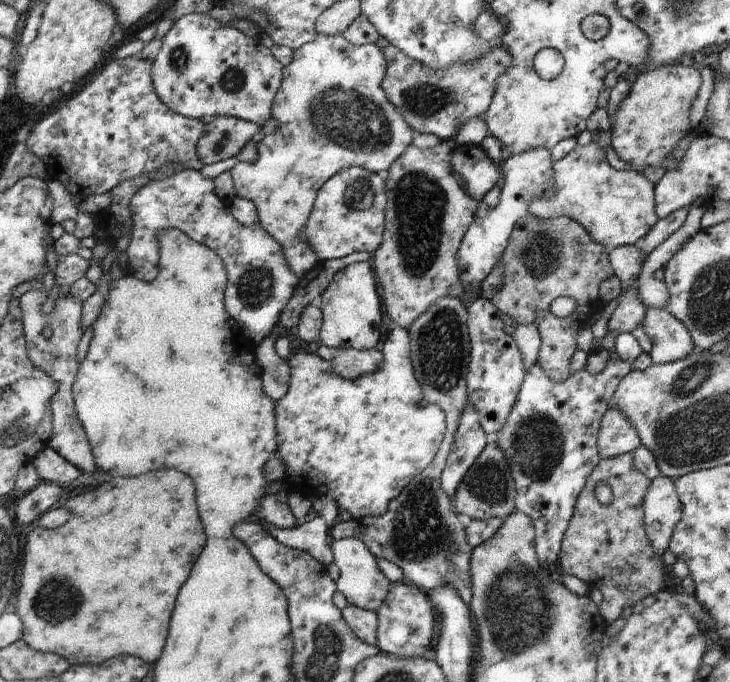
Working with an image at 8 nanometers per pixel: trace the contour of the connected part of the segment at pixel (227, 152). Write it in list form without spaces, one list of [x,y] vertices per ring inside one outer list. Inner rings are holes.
[[[214,116],[206,121],[204,134],[196,144],[202,164],[214,164],[236,156],[258,133],[258,125],[229,116]]]

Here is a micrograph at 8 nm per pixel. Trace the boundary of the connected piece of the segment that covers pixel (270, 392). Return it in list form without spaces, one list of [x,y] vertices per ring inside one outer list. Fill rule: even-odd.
[[[277,329],[270,333],[260,345],[256,346],[256,362],[262,367],[261,379],[264,392],[273,401],[280,400],[288,392],[290,384],[290,370],[288,363],[280,358],[274,350],[274,342],[279,337]]]

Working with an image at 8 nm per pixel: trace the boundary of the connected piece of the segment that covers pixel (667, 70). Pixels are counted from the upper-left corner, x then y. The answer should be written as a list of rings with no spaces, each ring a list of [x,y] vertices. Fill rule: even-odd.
[[[691,62],[660,66],[638,74],[626,98],[616,108],[611,122],[611,146],[620,160],[643,173],[650,166],[665,168],[664,162],[684,136],[691,131],[690,106],[702,80]]]

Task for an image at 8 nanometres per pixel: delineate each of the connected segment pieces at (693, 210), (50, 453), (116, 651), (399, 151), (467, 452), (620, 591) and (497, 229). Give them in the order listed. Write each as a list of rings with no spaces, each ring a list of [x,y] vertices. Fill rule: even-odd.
[[[696,198],[689,207],[690,210],[687,214],[684,226],[682,226],[679,231],[671,234],[642,262],[641,270],[638,274],[638,288],[636,288],[636,292],[638,292],[638,298],[640,298],[642,304],[646,305],[647,310],[652,310],[652,308],[666,308],[666,304],[668,304],[668,288],[666,288],[665,284],[662,282],[664,280],[664,271],[662,268],[670,258],[683,247],[683,244],[688,242],[688,240],[700,230],[701,218],[704,216],[709,205],[706,204],[702,198]]]
[[[50,447],[45,448],[43,452],[38,452],[36,458],[32,460],[32,464],[43,482],[47,481],[62,486],[80,478],[80,475],[83,474],[77,466],[70,464],[69,460],[62,458],[61,454]]]
[[[158,470],[158,472],[148,472],[142,476],[136,476],[136,478],[112,478],[110,482],[100,484],[92,492],[82,492],[82,494],[72,497],[67,496],[55,504],[55,507],[64,508],[70,512],[70,518],[66,520],[66,524],[54,529],[46,529],[38,526],[38,523],[35,522],[29,528],[28,536],[26,536],[28,542],[24,546],[24,566],[22,566],[22,574],[18,578],[17,596],[13,601],[13,605],[16,607],[15,613],[23,624],[21,639],[30,648],[38,652],[60,655],[71,665],[102,664],[114,656],[138,656],[144,662],[153,665],[160,658],[178,590],[186,582],[190,568],[198,560],[207,541],[206,534],[202,530],[203,524],[196,512],[192,480],[178,470]]]
[[[317,32],[316,40],[311,43],[303,44],[300,48],[293,50],[292,61],[288,65],[283,66],[282,82],[271,106],[271,118],[276,120],[276,130],[268,134],[268,136],[264,136],[262,141],[257,144],[258,152],[253,162],[237,162],[231,169],[236,197],[249,200],[256,206],[260,226],[280,244],[280,248],[282,248],[282,252],[284,252],[284,258],[286,258],[286,262],[288,262],[288,268],[292,270],[292,274],[298,279],[301,279],[304,274],[310,272],[319,261],[318,258],[316,258],[316,254],[312,252],[312,248],[306,244],[306,240],[302,240],[302,232],[304,232],[306,223],[314,208],[314,201],[316,200],[318,190],[322,188],[322,184],[324,184],[326,180],[330,180],[337,172],[350,166],[360,166],[373,173],[377,173],[381,170],[388,170],[392,164],[396,162],[396,158],[400,158],[400,156],[404,154],[404,150],[406,150],[410,144],[413,144],[417,138],[420,138],[422,144],[428,147],[439,140],[438,136],[434,136],[434,134],[422,134],[420,136],[416,130],[412,130],[412,128],[406,124],[406,120],[398,114],[398,110],[390,104],[390,100],[388,100],[386,94],[384,94],[382,81],[385,76],[386,59],[382,51],[375,44],[355,45],[354,43],[348,42],[341,34],[326,36],[325,34]]]
[[[466,400],[464,412],[458,420],[458,428],[454,432],[454,444],[448,454],[448,459],[441,474],[442,490],[448,498],[454,498],[464,474],[474,464],[474,461],[489,440],[489,436],[482,430],[480,414],[476,408]]]
[[[634,451],[616,458],[602,458],[598,461],[575,504],[568,530],[562,539],[562,552],[560,552],[559,558],[560,568],[566,572],[566,575],[583,580],[590,590],[596,588],[602,592],[603,602],[598,611],[609,625],[622,616],[626,606],[633,607],[638,600],[666,589],[663,579],[666,565],[662,560],[662,555],[654,552],[644,528],[645,516],[642,503],[650,488],[651,480],[642,478],[642,473],[634,468],[633,456]],[[600,482],[610,485],[614,500],[608,506],[599,503],[594,496],[594,486]]]
[[[532,148],[520,154],[510,156],[501,165],[501,176],[504,177],[504,186],[501,188],[500,204],[488,206],[483,200],[474,212],[474,222],[466,230],[464,238],[456,254],[458,278],[464,288],[476,288],[492,272],[499,263],[516,222],[529,216],[528,204],[536,198],[552,198],[556,192],[554,188],[554,171],[550,151],[545,148]]]

